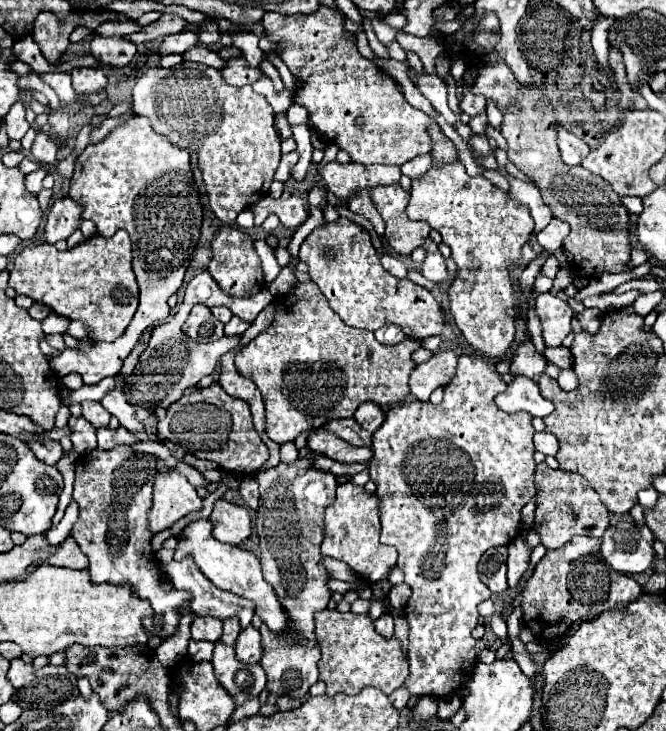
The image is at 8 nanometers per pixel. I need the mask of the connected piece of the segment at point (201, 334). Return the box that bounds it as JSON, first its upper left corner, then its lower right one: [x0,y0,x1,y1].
[184,306,224,342]

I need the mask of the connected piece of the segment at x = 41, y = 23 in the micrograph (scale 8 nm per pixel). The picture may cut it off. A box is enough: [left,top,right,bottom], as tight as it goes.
[32,12,80,64]

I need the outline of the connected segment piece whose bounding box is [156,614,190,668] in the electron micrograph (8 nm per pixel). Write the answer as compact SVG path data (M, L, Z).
M184 614L184 616L180 616L180 622L176 626L176 632L170 638L166 638L160 644L160 648L156 650L158 660L166 668L172 668L176 664L176 660L186 654L188 640L190 640L190 614Z

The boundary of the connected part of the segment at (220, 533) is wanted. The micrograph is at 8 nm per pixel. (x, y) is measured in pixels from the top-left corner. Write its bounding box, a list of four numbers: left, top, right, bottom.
[210,498,252,546]

